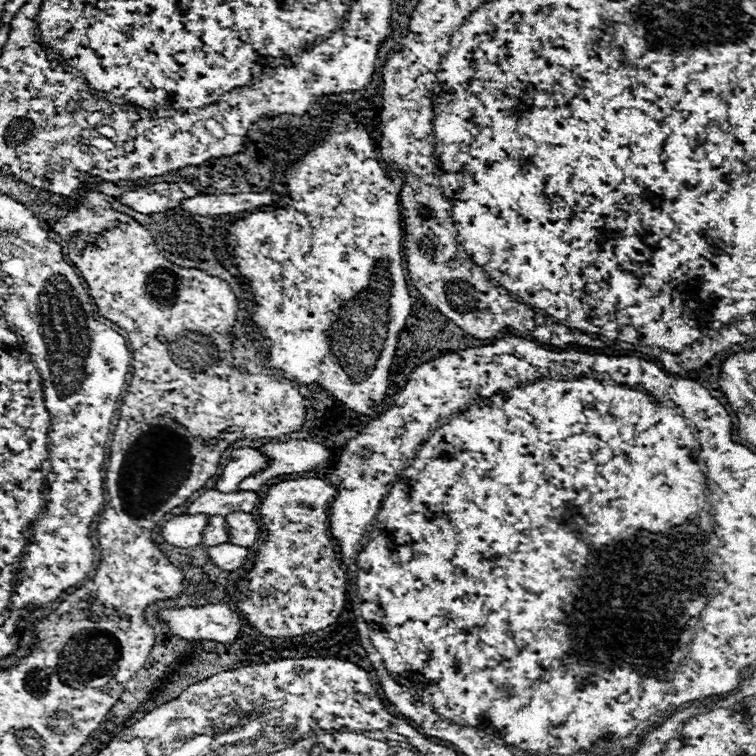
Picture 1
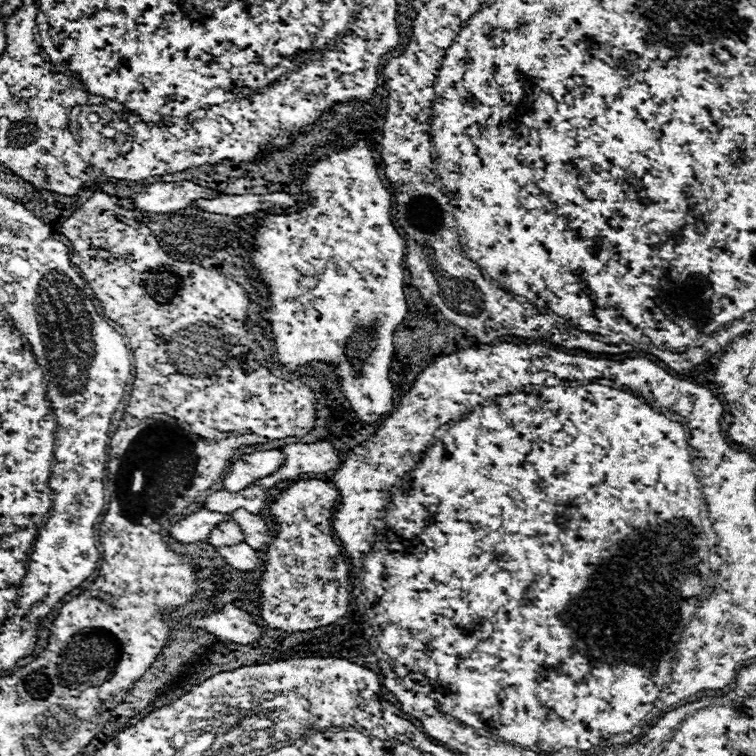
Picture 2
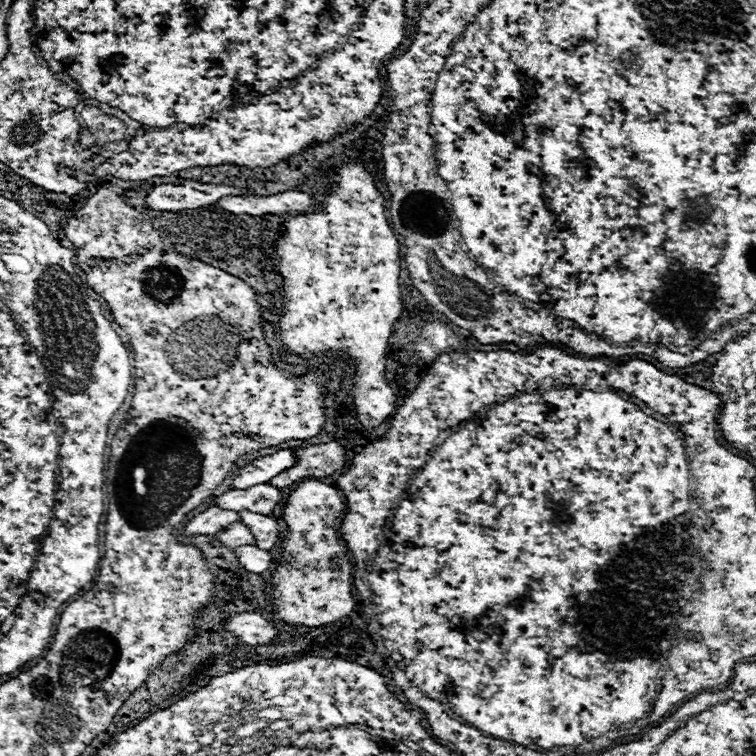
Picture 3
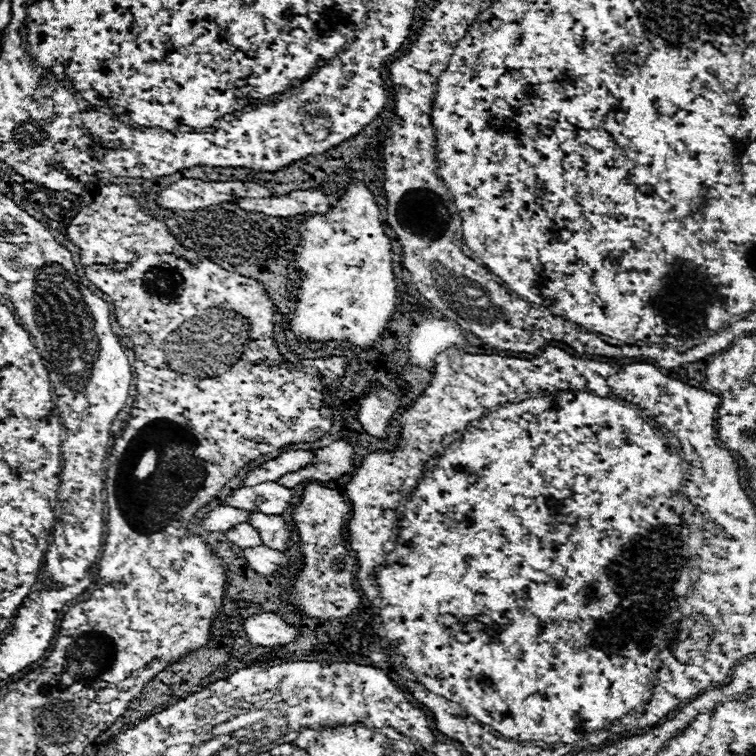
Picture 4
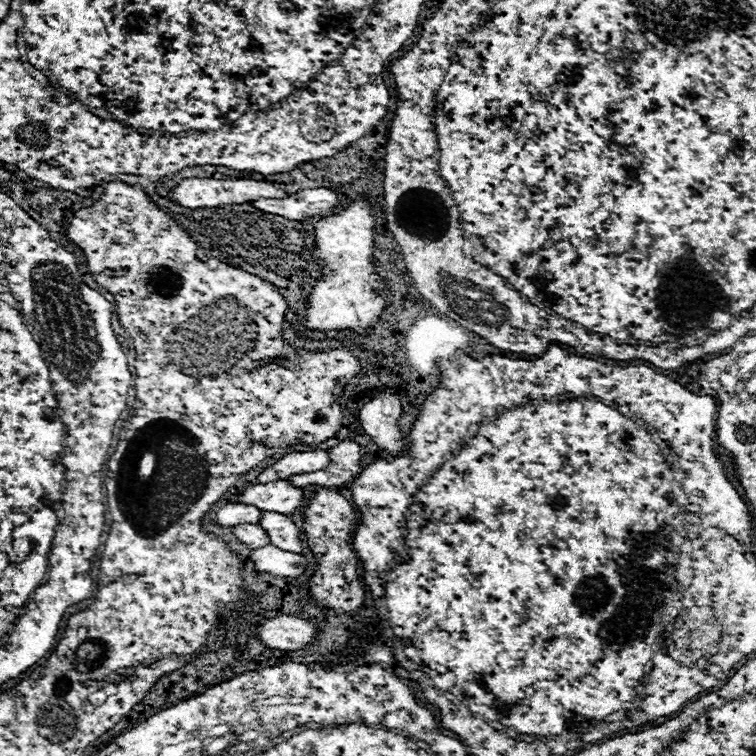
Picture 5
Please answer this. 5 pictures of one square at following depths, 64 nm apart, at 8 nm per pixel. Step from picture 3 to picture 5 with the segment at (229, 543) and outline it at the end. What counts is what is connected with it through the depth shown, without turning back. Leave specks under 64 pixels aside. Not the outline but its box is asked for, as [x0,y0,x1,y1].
[232,524,268,548]

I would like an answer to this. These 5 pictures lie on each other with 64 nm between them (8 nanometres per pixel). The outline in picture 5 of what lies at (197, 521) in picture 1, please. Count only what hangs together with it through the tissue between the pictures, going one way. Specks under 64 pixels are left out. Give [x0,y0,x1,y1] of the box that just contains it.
[214,504,260,526]

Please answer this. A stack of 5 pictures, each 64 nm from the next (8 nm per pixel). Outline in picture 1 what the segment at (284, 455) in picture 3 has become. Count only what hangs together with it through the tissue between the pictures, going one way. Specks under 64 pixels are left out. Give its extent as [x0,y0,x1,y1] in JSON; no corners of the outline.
[214,448,268,492]

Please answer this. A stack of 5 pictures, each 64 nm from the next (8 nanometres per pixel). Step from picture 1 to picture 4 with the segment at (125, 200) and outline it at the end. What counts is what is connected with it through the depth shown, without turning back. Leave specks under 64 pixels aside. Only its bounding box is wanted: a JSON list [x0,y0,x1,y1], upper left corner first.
[156,178,272,210]

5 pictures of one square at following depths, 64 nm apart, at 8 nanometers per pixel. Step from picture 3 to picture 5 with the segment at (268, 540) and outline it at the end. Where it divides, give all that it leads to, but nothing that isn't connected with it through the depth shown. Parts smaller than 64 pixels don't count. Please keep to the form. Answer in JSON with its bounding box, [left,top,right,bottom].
[258,512,304,554]

